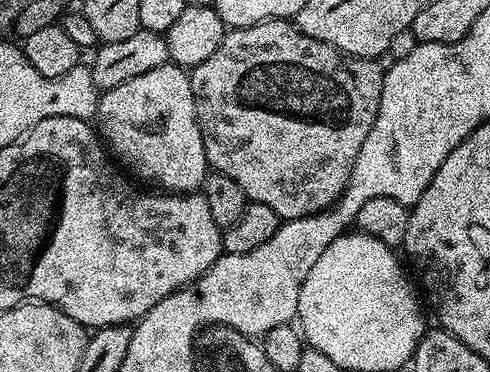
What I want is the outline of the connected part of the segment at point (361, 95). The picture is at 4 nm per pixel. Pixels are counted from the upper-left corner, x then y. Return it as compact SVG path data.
M264 20L254 26L225 31L222 46L218 46L218 50L214 50L214 54L210 54L206 62L202 62L190 72L197 122L200 124L202 142L205 144L207 163L215 171L226 174L226 178L234 178L234 182L242 186L251 203L270 206L270 210L274 210L274 214L278 214L281 221L297 220L325 212L346 190L350 174L354 170L354 162L358 162L358 150L362 150L362 142L366 142L366 134L370 134L370 126L374 126L374 118L378 114L382 98L384 74L375 58L361 60L355 56L347 56L345 52L339 52L326 42L318 42L318 38L302 34L295 23L288 20Z

